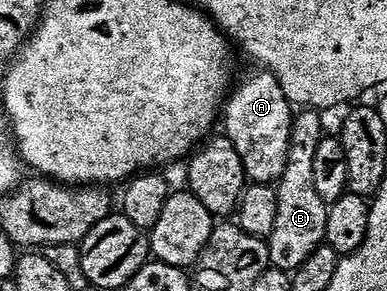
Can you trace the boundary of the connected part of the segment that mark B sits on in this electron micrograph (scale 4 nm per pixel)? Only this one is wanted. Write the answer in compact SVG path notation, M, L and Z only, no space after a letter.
M302 109L290 121L288 162L276 184L276 221L266 239L270 266L279 267L281 271L293 273L302 264L304 257L308 257L308 253L312 253L312 249L316 249L324 241L328 204L320 197L320 193L316 193L316 184L312 181L312 157L316 153L316 145L320 145L324 138L322 119L318 115L321 114L317 110Z

